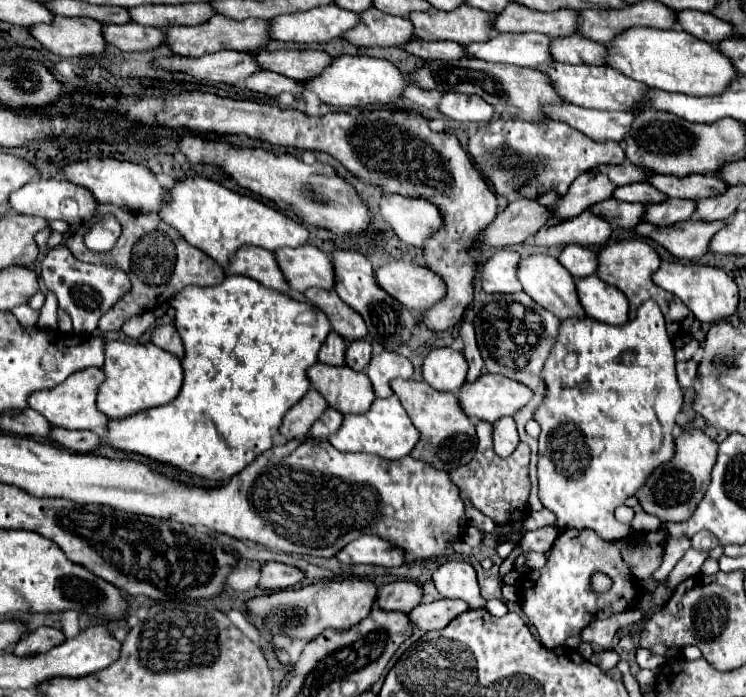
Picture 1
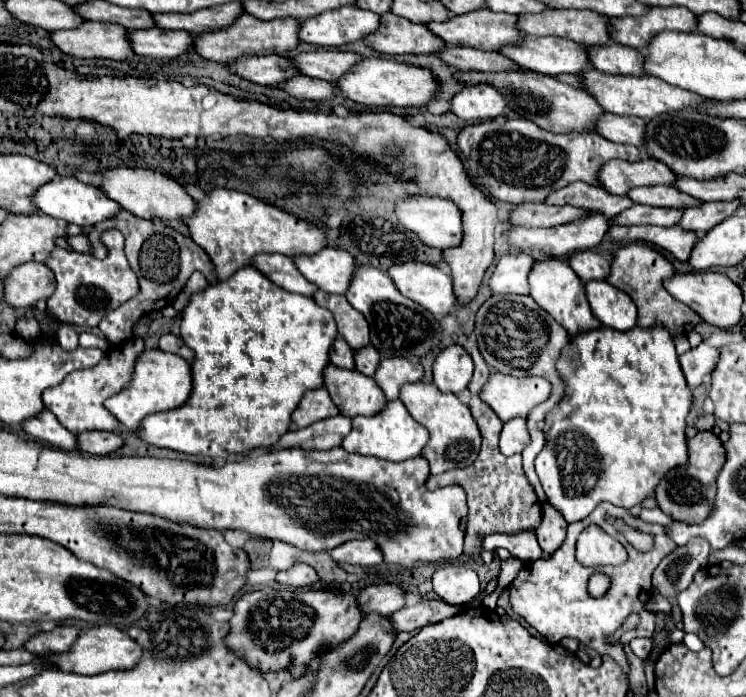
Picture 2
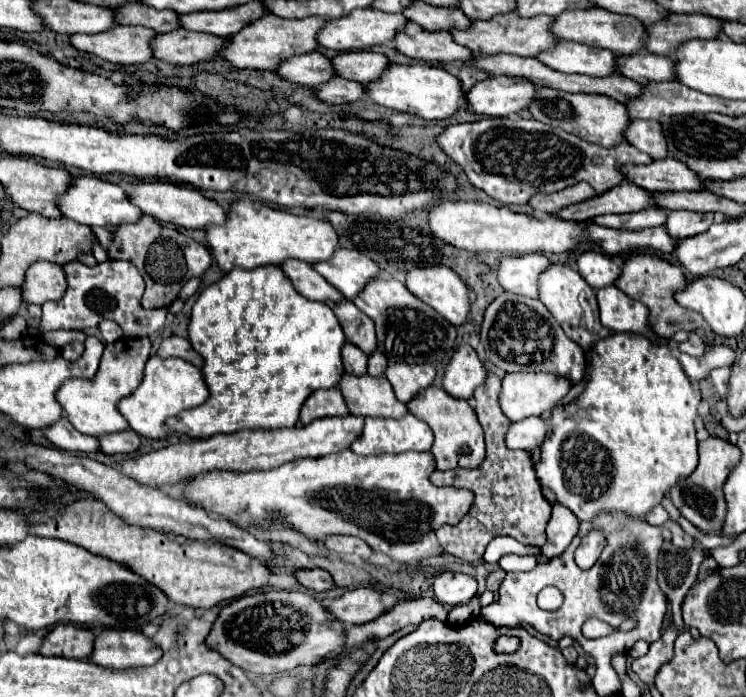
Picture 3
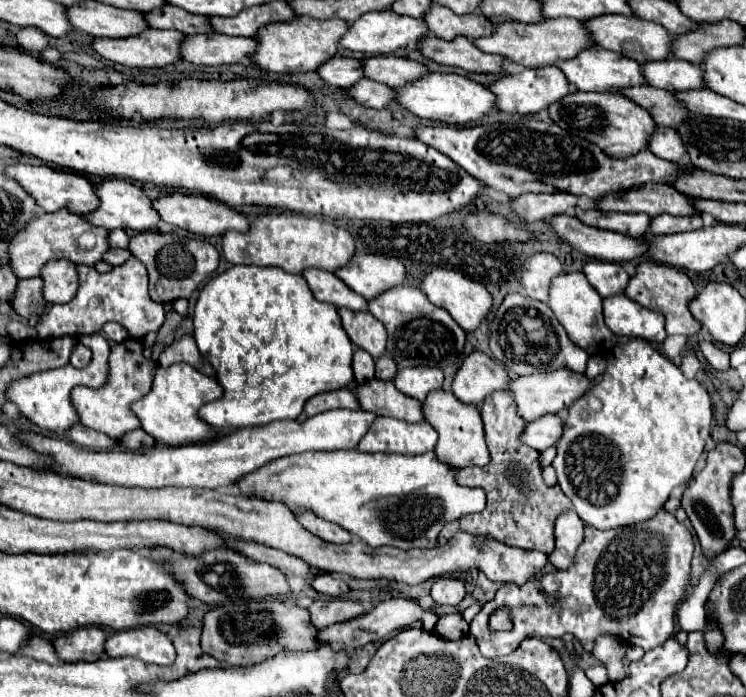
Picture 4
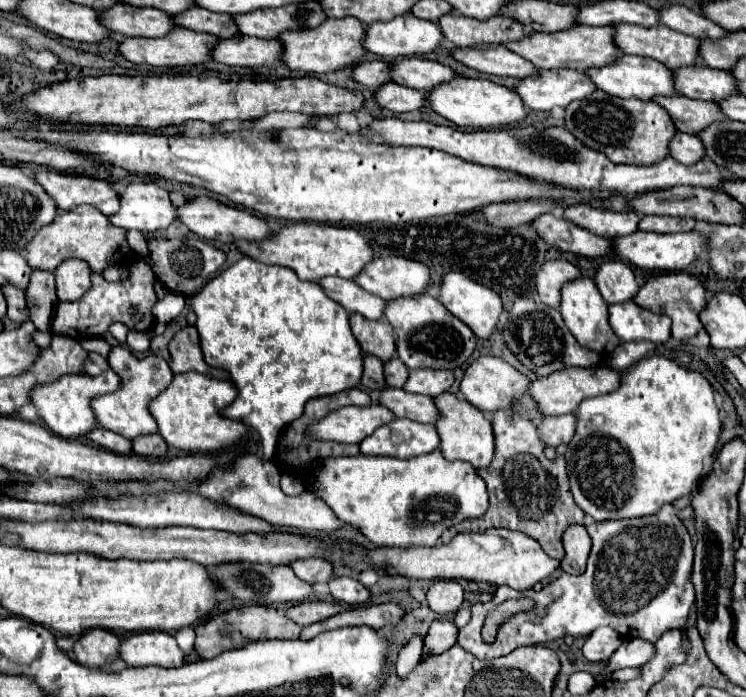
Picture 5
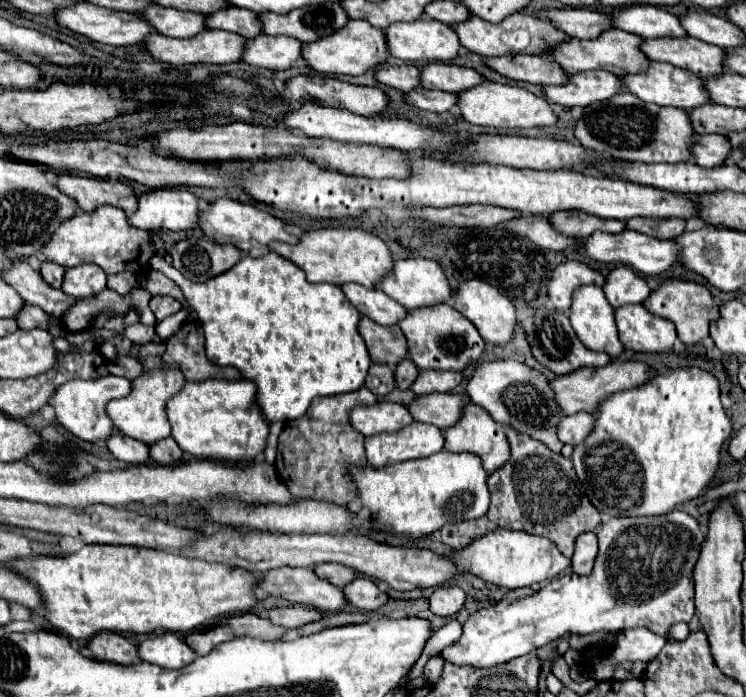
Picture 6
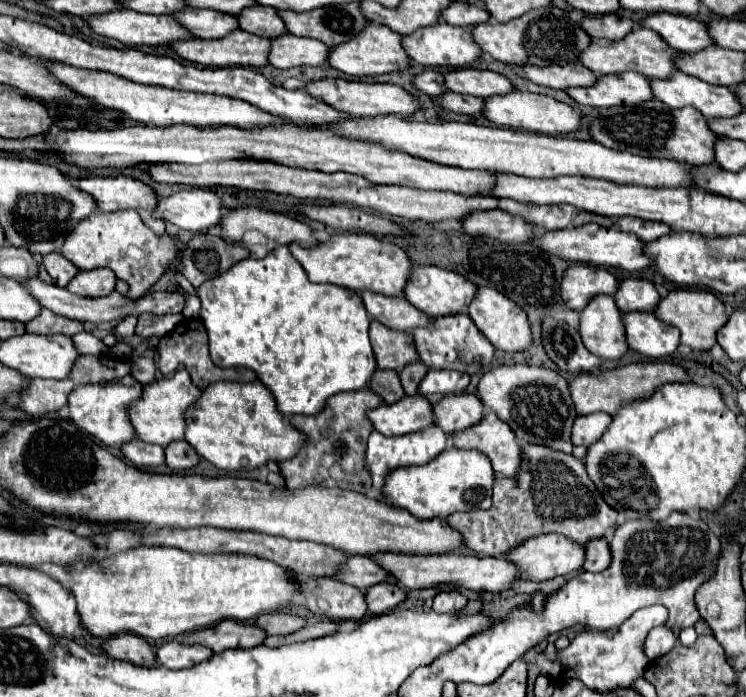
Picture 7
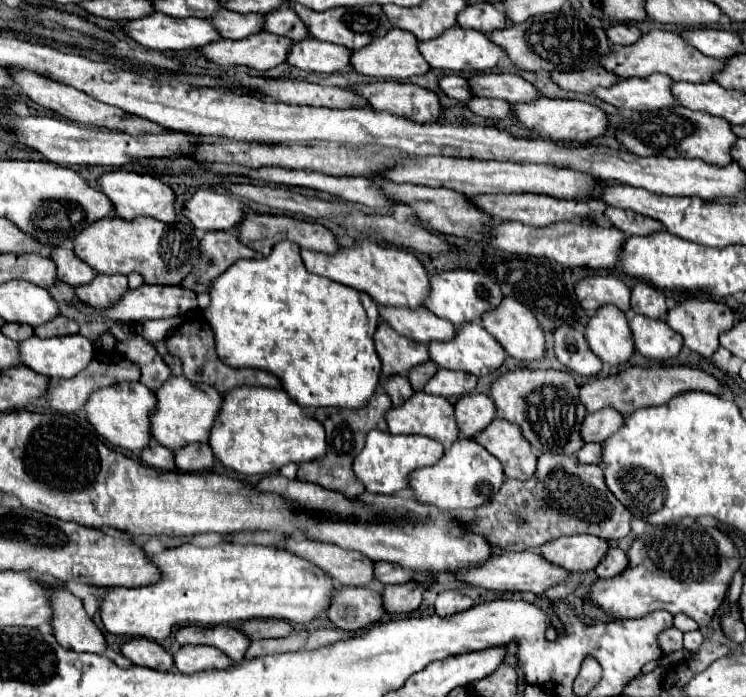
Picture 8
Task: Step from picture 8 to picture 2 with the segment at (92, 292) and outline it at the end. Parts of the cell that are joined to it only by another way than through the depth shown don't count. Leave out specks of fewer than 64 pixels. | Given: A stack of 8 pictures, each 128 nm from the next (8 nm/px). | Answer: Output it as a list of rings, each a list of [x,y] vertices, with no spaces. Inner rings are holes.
[[[26,262],[16,266],[4,278],[4,302],[14,308],[30,308],[38,300],[52,296],[54,292],[52,272],[42,262]]]

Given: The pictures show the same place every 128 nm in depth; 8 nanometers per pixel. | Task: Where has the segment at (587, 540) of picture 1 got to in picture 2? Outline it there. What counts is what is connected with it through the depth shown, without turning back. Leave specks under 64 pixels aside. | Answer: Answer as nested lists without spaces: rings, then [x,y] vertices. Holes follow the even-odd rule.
[[[600,504],[586,520],[580,520],[576,524],[568,524],[566,538],[564,538],[562,546],[554,554],[550,554],[548,558],[540,558],[540,560],[536,560],[532,564],[524,564],[524,568],[518,572],[516,580],[510,586],[510,606],[532,628],[536,628],[540,632],[540,636],[544,636],[544,640],[548,640],[550,644],[558,644],[566,636],[578,638],[582,644],[590,646],[600,656],[612,656],[622,666],[622,670],[628,674],[626,654],[624,654],[624,648],[622,648],[624,640],[634,640],[634,638],[640,638],[640,636],[644,636],[644,638],[652,638],[654,636],[656,614],[646,612],[642,606],[652,594],[650,578],[652,578],[654,568],[674,548],[676,548],[676,544],[672,544],[672,540],[668,540],[668,536],[664,536],[664,530],[662,530],[660,524],[648,524],[648,522],[642,522],[640,518],[632,518],[628,514],[628,510],[624,510],[624,508],[618,508],[618,506],[612,506],[612,504]],[[608,518],[620,518],[624,524],[636,524],[636,530],[656,532],[652,550],[648,550],[648,552],[636,550],[614,528],[614,524]],[[590,524],[600,526],[606,534],[610,534],[612,538],[616,538],[616,540],[620,540],[624,544],[624,548],[628,550],[628,560],[626,560],[624,566],[582,566],[576,560],[576,538],[578,538],[580,530],[588,528]],[[594,572],[604,572],[604,574],[608,574],[612,578],[612,588],[602,598],[592,598],[588,594],[588,588],[586,588],[588,586],[588,578]],[[632,612],[636,612],[640,616],[640,622],[638,622],[638,626],[634,630],[630,630],[630,638],[628,636],[620,638],[616,644],[608,646],[604,642],[604,636],[616,632]]]

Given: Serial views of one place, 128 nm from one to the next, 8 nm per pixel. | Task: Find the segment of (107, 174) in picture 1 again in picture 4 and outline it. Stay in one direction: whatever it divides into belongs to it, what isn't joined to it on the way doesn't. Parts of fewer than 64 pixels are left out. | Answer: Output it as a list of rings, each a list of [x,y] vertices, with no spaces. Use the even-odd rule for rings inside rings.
[[[168,190],[166,194],[158,196],[152,202],[152,208],[160,214],[160,218],[164,222],[178,226],[178,228],[184,228],[184,230],[190,230],[194,234],[202,234],[202,236],[224,234],[228,230],[240,230],[240,232],[248,230],[248,220],[240,212],[234,212],[230,206],[216,202],[208,196],[202,196],[202,194],[186,194],[182,190]]]

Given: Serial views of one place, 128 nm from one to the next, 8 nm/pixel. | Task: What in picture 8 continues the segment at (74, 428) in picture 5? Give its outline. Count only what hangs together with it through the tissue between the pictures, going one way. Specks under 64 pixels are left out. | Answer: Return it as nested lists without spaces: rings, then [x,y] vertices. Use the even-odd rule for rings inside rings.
[[[118,382],[106,388],[96,390],[86,406],[86,420],[94,426],[94,430],[106,438],[112,446],[116,448],[124,448],[124,450],[140,450],[146,448],[148,442],[152,440],[150,434],[150,420],[148,414],[152,412],[152,406],[156,404],[154,392],[150,388],[146,388],[140,382]]]

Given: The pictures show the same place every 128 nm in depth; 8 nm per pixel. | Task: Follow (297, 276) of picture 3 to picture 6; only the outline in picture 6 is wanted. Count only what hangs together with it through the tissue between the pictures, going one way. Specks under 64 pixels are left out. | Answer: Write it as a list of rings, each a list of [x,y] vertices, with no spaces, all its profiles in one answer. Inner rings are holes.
[[[342,284],[340,286],[344,296],[350,300],[350,304],[362,314],[368,316],[370,320],[382,324],[382,326],[392,326],[396,324],[406,310],[396,304],[396,300],[392,300],[390,296],[384,296],[380,290],[374,288],[364,288],[360,284]]]

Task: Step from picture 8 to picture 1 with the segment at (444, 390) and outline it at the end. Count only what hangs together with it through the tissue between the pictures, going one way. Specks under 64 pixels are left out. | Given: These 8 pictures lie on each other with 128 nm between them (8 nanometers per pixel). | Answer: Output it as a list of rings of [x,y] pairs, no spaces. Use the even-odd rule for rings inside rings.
[[[384,350],[384,352],[372,356],[370,364],[366,366],[366,374],[372,382],[376,398],[388,398],[388,396],[392,396],[390,380],[412,378],[412,364],[408,358]]]

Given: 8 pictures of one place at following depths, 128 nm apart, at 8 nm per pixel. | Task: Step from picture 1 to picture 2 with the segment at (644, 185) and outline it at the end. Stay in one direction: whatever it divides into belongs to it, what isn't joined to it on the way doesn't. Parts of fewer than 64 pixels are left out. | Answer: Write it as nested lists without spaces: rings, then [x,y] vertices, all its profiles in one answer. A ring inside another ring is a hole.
[[[640,186],[632,188],[628,192],[628,198],[636,204],[648,204],[648,206],[666,206],[666,208],[688,208],[696,206],[698,200],[692,200],[692,196],[684,196],[684,192],[672,188],[672,186]]]

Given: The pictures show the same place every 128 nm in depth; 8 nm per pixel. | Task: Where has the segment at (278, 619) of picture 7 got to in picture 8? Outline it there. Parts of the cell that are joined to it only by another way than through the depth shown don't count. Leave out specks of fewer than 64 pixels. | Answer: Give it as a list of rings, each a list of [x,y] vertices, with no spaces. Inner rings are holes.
[[[248,620],[248,622],[244,622],[242,630],[252,640],[258,640],[258,638],[288,636],[294,630],[294,626],[290,622],[286,622],[286,620]]]

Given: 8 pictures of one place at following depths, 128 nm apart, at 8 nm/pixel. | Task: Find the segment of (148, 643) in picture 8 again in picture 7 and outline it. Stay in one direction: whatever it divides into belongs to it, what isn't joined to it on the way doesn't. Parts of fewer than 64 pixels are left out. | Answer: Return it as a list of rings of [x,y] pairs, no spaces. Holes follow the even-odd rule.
[[[120,634],[114,638],[108,638],[102,642],[100,646],[110,658],[116,660],[126,660],[132,664],[144,664],[144,666],[152,666],[156,664],[156,656],[150,650],[148,642],[140,636],[132,636],[132,634]]]

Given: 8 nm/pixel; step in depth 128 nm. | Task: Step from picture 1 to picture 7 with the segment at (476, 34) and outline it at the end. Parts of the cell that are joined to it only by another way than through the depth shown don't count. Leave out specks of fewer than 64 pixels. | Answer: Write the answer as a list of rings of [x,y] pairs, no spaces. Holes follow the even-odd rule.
[[[636,28],[628,32],[622,40],[592,40],[592,44],[580,54],[580,64],[590,68],[596,74],[620,74],[626,70],[644,74],[646,78],[666,78],[670,76],[676,68],[672,64],[672,58],[678,54],[678,50],[670,50],[656,32],[646,30],[646,28]]]

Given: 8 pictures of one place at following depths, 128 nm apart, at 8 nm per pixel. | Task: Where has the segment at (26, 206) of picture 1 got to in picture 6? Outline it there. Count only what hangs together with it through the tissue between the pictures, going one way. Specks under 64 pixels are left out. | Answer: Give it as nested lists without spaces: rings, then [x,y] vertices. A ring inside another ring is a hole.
[[[162,188],[162,190],[146,190],[138,194],[138,210],[128,216],[128,222],[134,228],[142,230],[188,230],[198,222],[198,198],[186,190],[178,188]]]

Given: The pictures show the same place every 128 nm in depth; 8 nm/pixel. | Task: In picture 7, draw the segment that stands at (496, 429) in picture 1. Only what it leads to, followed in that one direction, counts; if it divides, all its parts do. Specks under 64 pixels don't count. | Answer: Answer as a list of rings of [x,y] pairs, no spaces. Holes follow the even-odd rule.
[[[604,412],[576,416],[574,426],[572,426],[572,434],[570,434],[572,444],[574,446],[590,446],[596,438],[600,438],[606,432],[608,422],[612,422],[612,416],[604,414]]]

